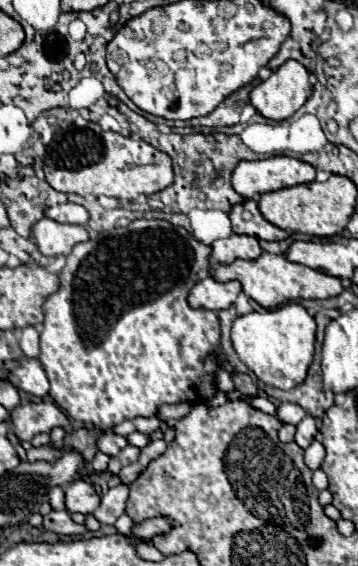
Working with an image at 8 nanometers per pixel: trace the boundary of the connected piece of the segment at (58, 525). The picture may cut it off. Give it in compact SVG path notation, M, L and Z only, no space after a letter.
M50 510L44 516L44 526L48 530L54 530L58 534L84 534L86 526L84 524L76 524L72 522L68 512L58 512L58 510Z

